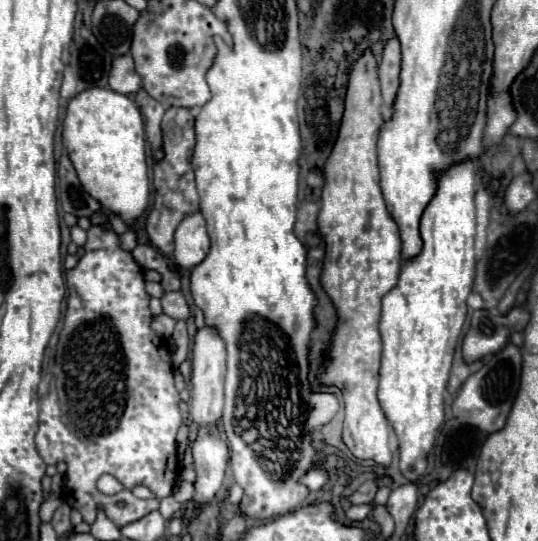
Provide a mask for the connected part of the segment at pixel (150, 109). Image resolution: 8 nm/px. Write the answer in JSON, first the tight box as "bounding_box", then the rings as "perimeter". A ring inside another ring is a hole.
{"bounding_box":[136,89,166,159],"perimeter":[[[140,89],[136,93],[136,103],[144,115],[144,121],[146,121],[146,135],[148,135],[150,147],[152,147],[152,155],[154,155],[154,159],[160,159],[160,155],[162,155],[162,151],[160,151],[160,147],[162,147],[160,121],[164,117],[166,107],[160,101],[152,99],[144,89]]]}

